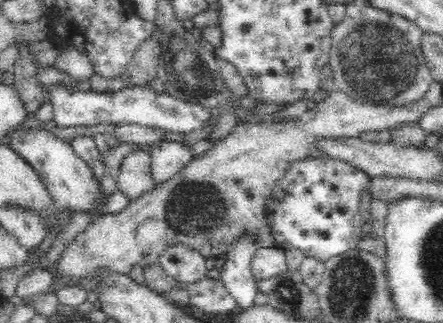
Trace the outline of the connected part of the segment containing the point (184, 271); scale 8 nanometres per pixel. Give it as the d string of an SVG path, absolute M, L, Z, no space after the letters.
M185 244L168 246L159 256L158 263L165 273L188 286L206 277L206 258Z

